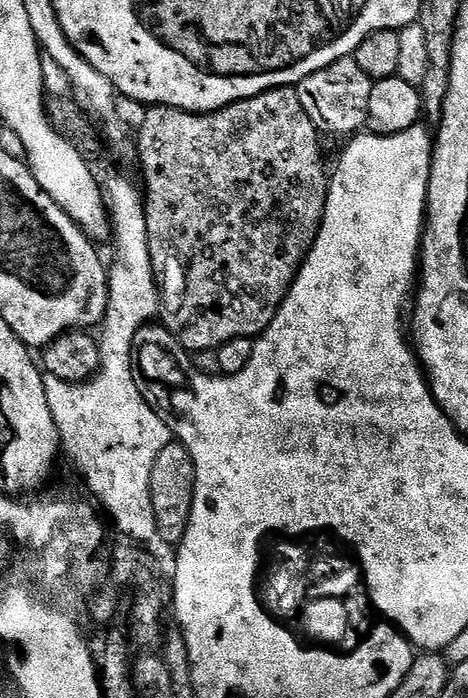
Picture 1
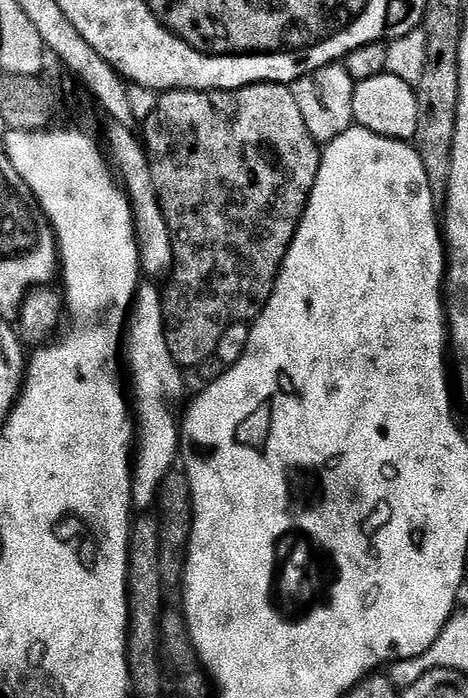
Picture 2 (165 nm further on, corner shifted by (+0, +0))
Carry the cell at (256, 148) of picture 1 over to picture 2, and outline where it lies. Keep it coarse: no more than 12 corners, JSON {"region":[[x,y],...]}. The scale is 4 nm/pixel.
{"region":[[291,87],[174,88],[142,143],[164,337],[215,357],[266,306],[321,145]]}

